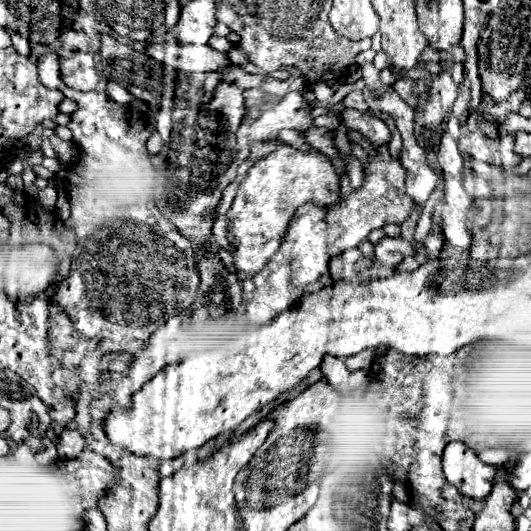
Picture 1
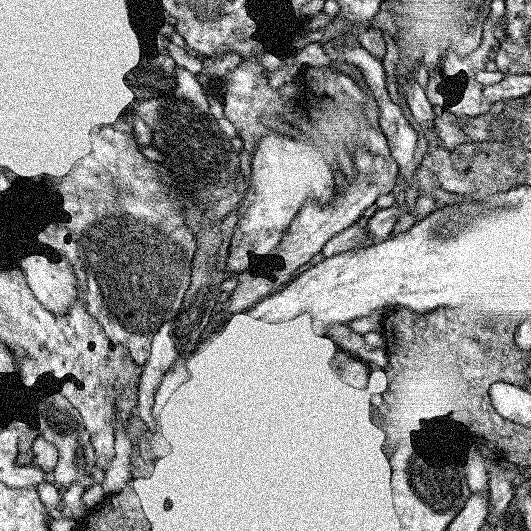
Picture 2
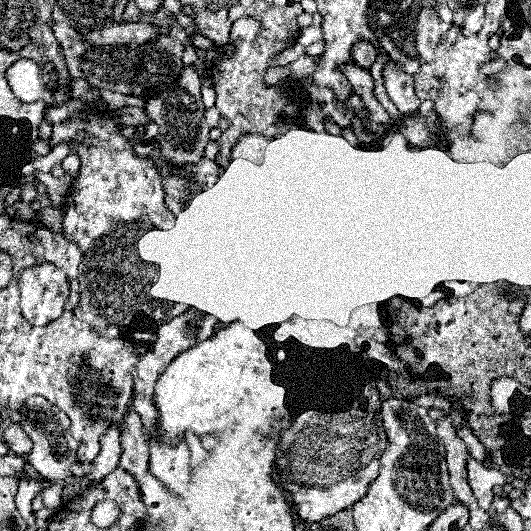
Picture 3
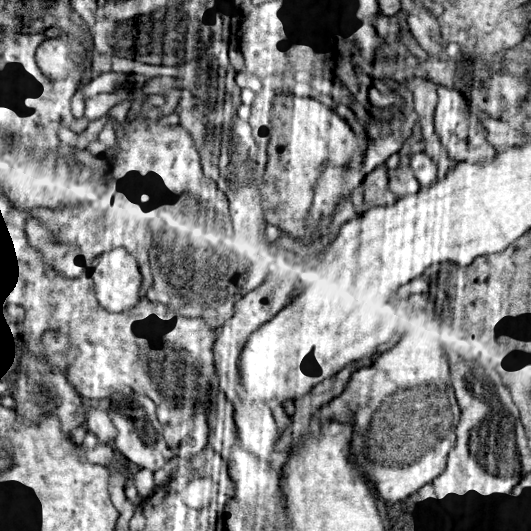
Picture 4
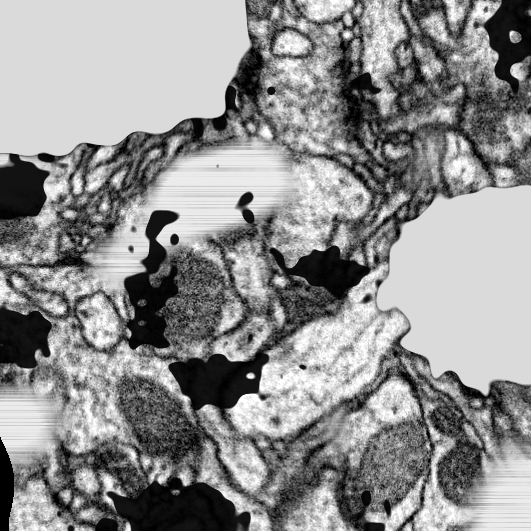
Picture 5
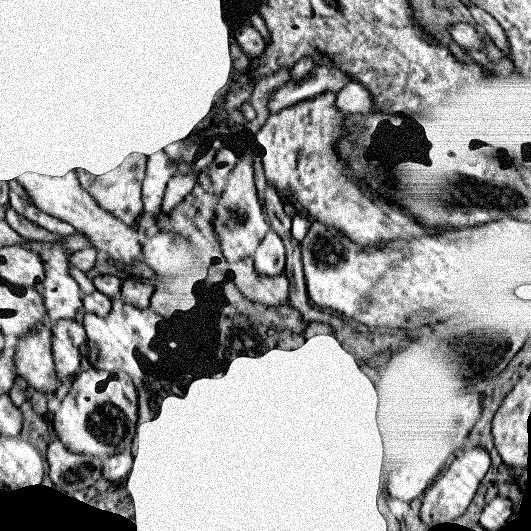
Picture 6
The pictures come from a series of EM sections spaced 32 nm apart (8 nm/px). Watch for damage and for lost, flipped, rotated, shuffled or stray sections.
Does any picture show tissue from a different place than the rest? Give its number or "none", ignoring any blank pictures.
6

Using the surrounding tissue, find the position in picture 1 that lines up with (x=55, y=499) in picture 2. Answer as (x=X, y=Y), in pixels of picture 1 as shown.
(x=6, y=453)

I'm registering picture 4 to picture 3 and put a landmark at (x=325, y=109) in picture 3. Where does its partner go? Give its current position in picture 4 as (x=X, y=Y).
(x=354, y=61)

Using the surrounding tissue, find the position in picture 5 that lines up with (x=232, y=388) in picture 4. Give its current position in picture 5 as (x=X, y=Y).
(x=212, y=428)

